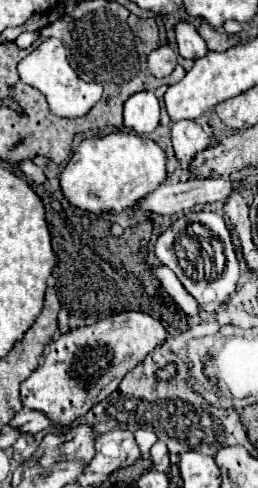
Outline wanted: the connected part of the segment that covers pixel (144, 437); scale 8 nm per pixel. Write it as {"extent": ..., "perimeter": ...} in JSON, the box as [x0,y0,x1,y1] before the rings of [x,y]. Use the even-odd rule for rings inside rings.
{"extent":[135,430,157,458],"perimeter":[[[137,430],[137,432],[135,432],[135,440],[137,440],[143,456],[149,458],[149,448],[157,442],[157,436],[155,436],[153,432],[149,432],[149,430]]]}

